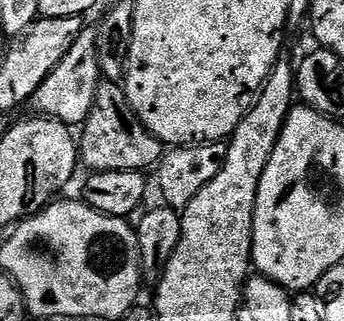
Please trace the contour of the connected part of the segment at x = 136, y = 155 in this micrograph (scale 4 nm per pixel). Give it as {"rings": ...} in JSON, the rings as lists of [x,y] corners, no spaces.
{"rings":[[[102,82],[97,86],[93,108],[85,118],[78,136],[78,160],[92,172],[144,172],[155,169],[166,148],[160,140],[146,130],[146,126],[128,105],[120,84]]]}

